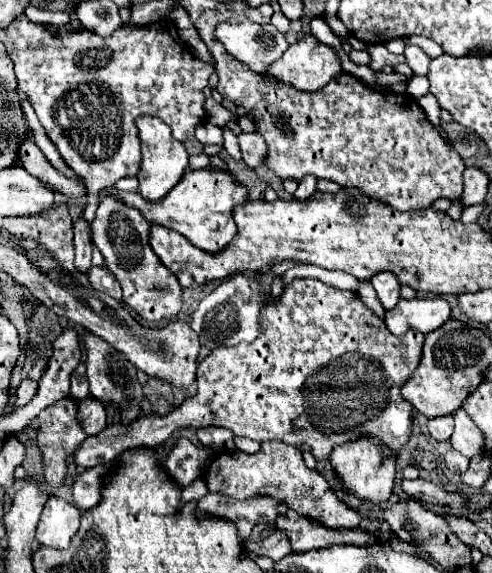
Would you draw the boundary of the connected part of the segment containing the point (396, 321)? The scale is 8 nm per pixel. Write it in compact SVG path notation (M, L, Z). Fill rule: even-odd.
M443 297L427 299L401 299L393 309L385 313L385 325L393 335L417 329L429 333L439 329L451 317L451 305Z

